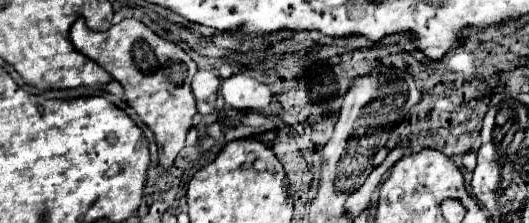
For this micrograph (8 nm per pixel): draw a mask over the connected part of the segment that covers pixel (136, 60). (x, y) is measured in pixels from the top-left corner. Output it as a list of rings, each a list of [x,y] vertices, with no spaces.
[[[80,18],[72,26],[72,42],[76,50],[100,64],[114,76],[114,80],[124,86],[128,104],[154,132],[158,146],[158,164],[168,170],[174,164],[178,152],[184,148],[186,134],[192,128],[192,118],[196,114],[196,100],[190,84],[198,68],[192,58],[178,44],[156,36],[138,20],[122,20],[110,30],[98,32],[86,28],[84,18]]]

